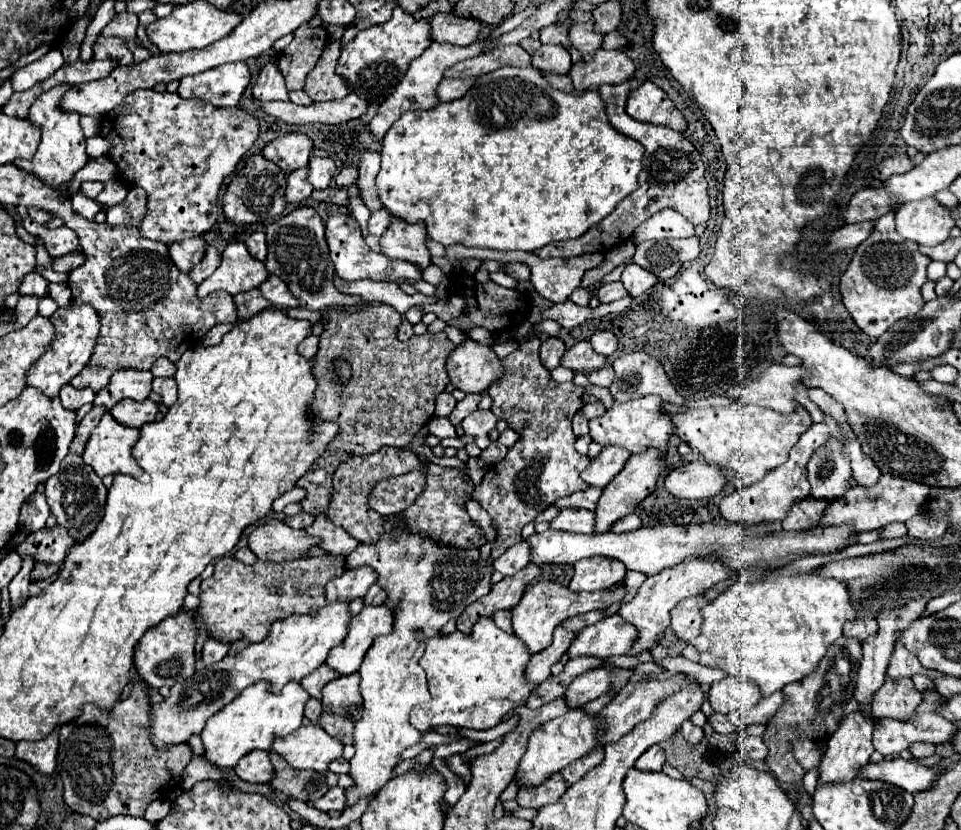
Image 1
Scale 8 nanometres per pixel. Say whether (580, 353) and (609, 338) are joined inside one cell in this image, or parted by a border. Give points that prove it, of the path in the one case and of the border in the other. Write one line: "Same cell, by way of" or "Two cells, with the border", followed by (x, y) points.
Two cells, with the border (588, 340), (595, 352), (610, 359)

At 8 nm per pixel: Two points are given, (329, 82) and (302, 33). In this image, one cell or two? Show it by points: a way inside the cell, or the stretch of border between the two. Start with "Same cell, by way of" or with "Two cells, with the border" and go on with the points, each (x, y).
Two cells, with the border (303, 89), (307, 74), (317, 65), (329, 40)

